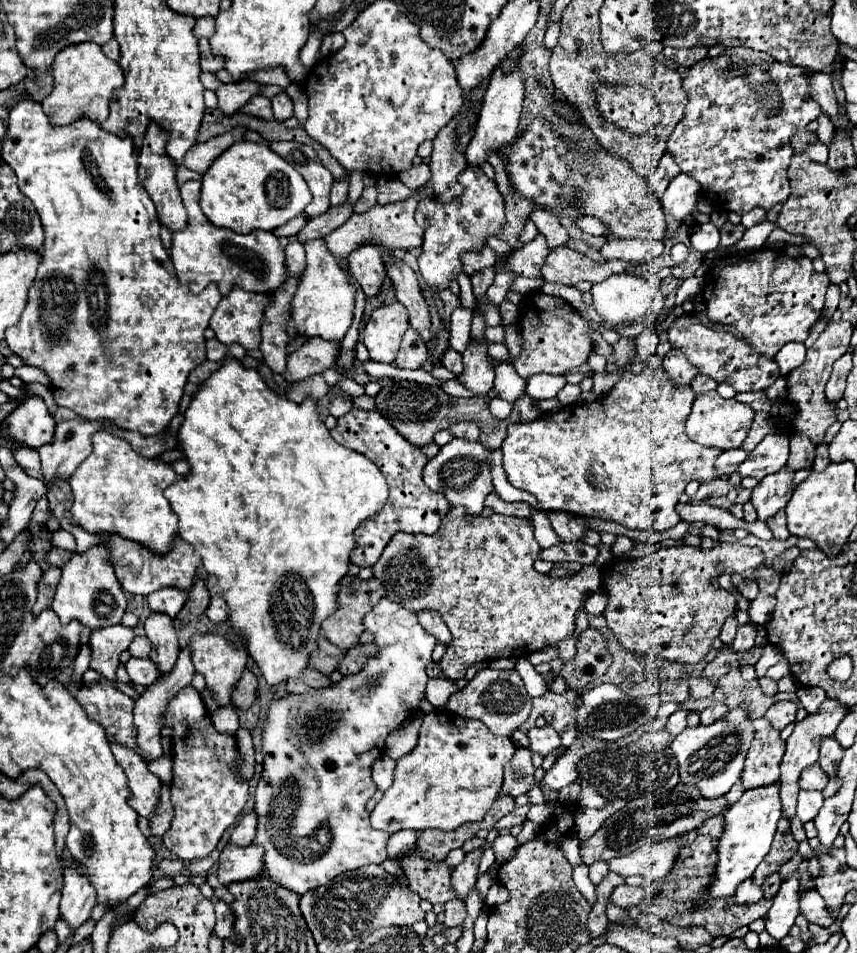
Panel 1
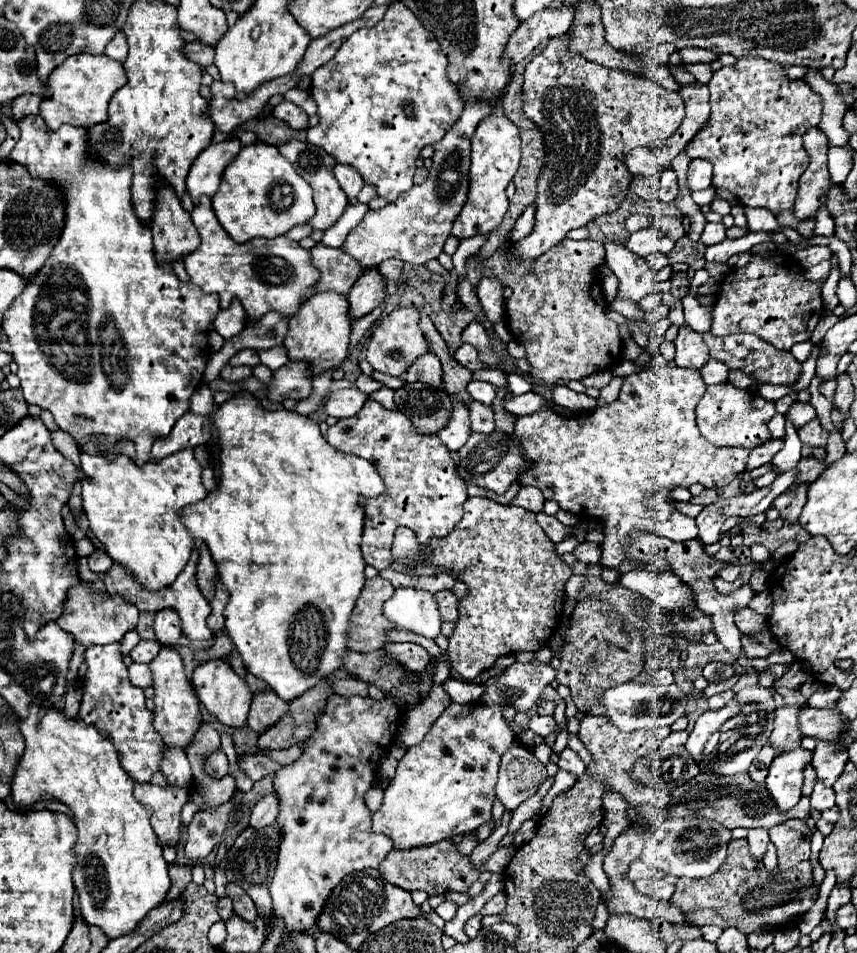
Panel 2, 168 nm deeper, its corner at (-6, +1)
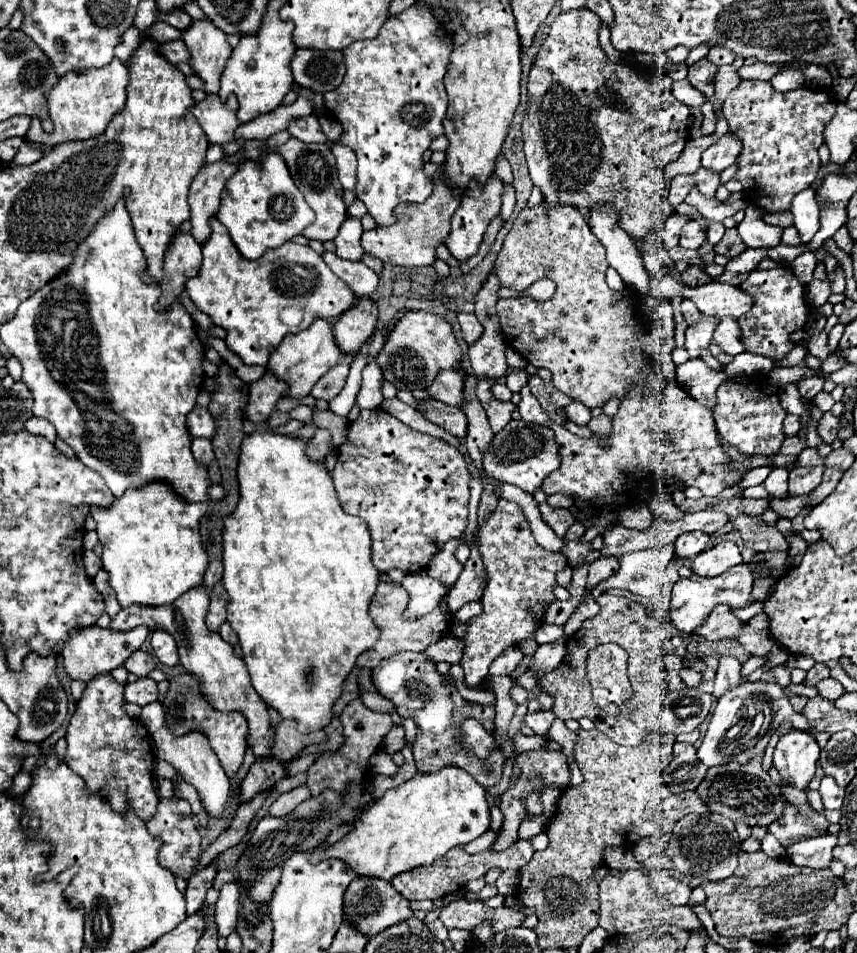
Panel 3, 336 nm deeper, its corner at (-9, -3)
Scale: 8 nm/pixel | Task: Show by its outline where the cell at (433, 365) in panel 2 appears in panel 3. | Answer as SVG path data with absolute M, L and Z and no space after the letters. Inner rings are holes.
M440 370L428 388L428 394L450 404L460 406L462 404L462 374L458 370Z

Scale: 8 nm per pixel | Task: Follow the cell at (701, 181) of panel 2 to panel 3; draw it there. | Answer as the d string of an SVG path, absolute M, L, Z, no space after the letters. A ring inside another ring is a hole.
M726 134L718 142L714 142L708 150L704 150L700 162L704 168L720 174L722 170L734 164L738 150L740 150L740 142L736 138L730 138L730 134Z

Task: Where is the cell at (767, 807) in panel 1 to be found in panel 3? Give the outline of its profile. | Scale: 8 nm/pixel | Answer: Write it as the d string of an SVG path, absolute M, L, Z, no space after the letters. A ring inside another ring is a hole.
M790 730L784 734L774 750L774 768L778 770L782 784L798 790L806 790L816 772L820 758L820 746L810 732Z

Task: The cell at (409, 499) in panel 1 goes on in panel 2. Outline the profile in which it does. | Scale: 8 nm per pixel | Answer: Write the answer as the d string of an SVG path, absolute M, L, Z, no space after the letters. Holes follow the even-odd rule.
M367 400L367 404L355 416L343 418L329 428L327 442L343 454L355 454L369 460L383 478L385 492L363 502L365 530L361 552L369 566L387 570L389 564L395 562L391 546L399 526L415 532L419 542L419 554L415 554L415 562L423 562L423 558L431 554L429 540L447 536L459 524L463 516L463 504L467 500L467 486L459 478L451 452L437 438L437 434L419 434L411 418L407 418L403 412L393 412L375 400Z

